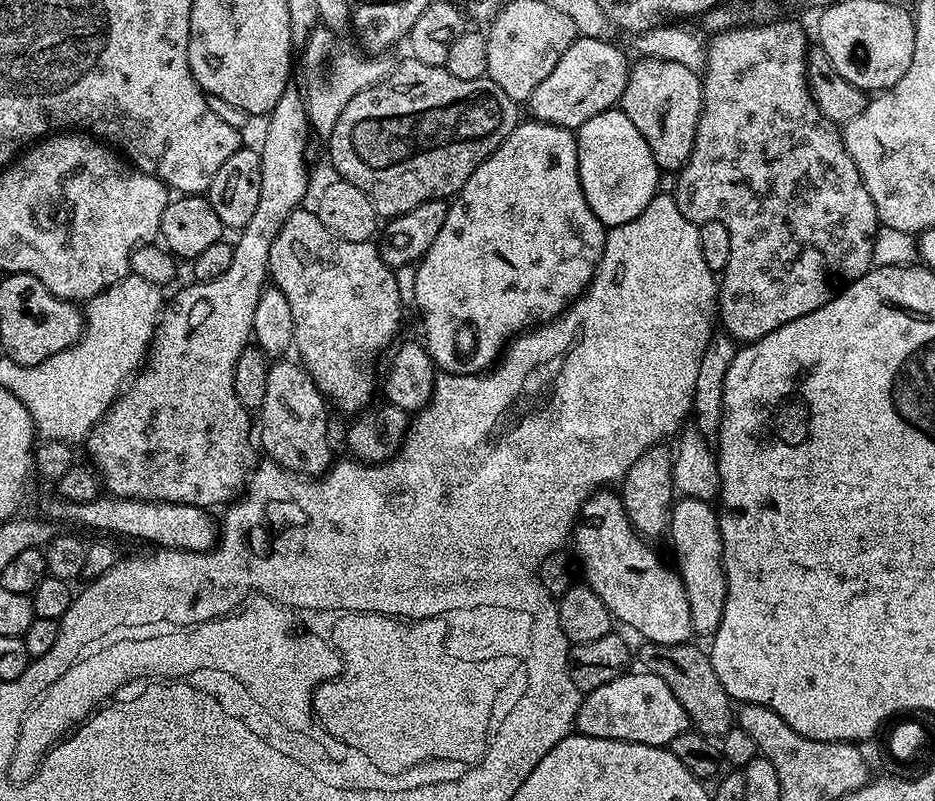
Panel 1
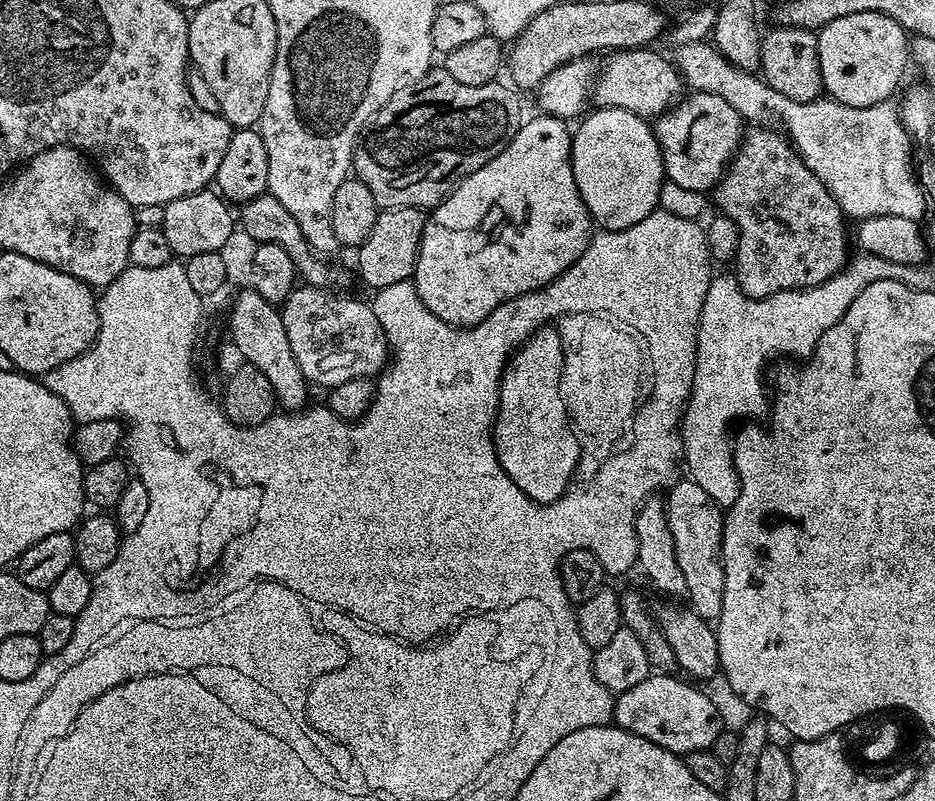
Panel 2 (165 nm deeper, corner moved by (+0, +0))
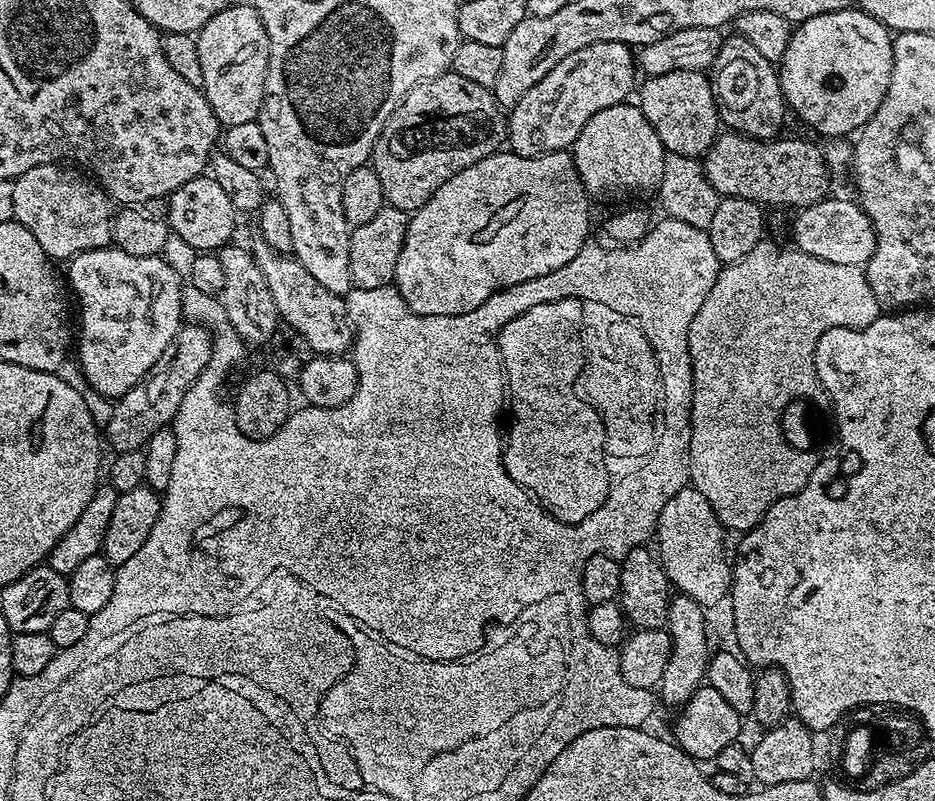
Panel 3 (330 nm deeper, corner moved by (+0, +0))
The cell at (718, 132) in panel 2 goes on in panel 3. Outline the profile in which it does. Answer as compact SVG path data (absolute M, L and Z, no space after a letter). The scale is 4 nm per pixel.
M731 130L717 135L712 147L704 153L702 165L710 186L721 198L733 196L754 200L761 206L781 204L799 210L829 195L830 169L820 146L808 140L751 140Z

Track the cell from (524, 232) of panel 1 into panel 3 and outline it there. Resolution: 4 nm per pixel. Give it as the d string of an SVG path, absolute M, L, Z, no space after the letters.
M501 150L493 156L482 158L482 162L474 162L474 166L466 166L454 178L450 178L444 185L424 203L417 212L411 213L406 238L402 242L402 254L398 254L396 279L394 286L402 294L406 306L418 314L438 314L439 316L453 316L467 314L477 306L482 306L490 294L503 288L518 286L518 282L530 282L530 278L542 278L542 274L550 274L550 270L558 270L558 266L566 266L578 250L589 239L588 236L588 191L582 186L582 178L574 166L571 155L567 151L551 152L545 156L520 156L511 150Z

